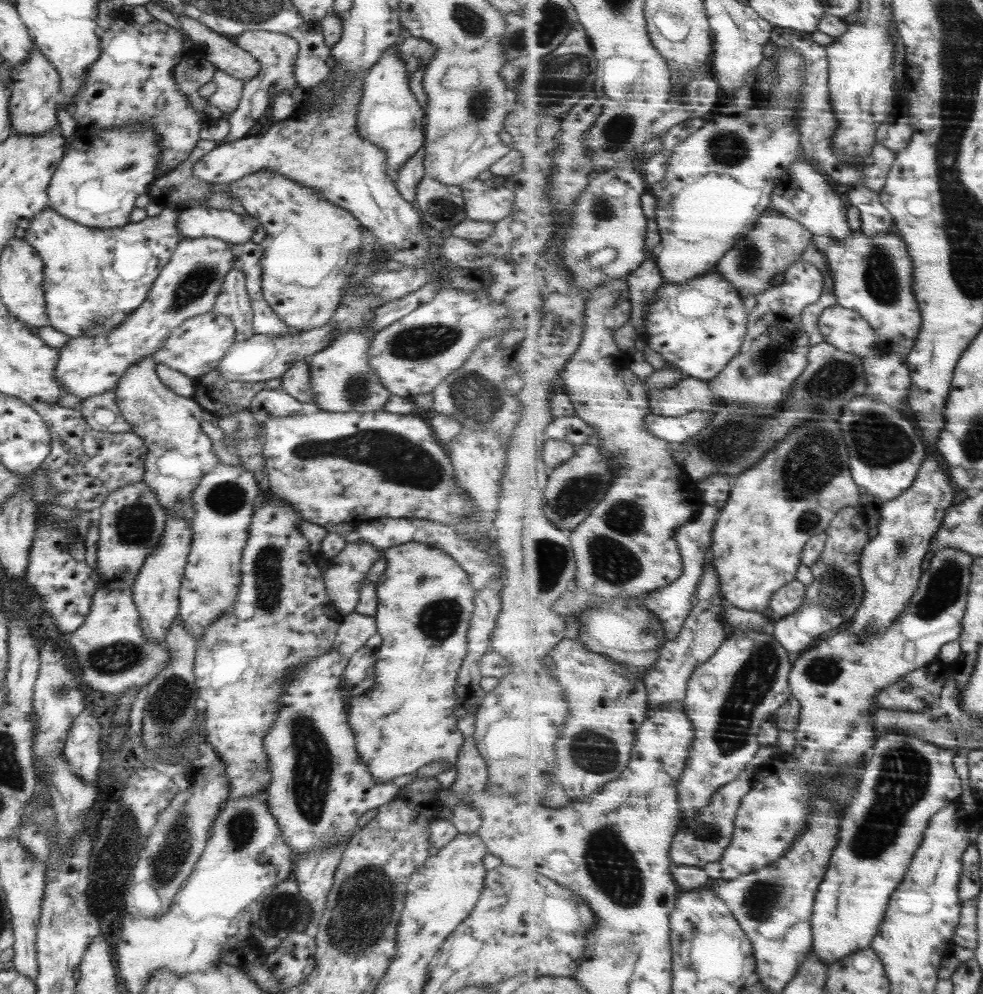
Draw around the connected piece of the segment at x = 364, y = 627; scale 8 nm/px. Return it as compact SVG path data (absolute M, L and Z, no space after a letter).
M356 611L344 615L340 621L333 648L344 658L350 658L360 650L370 636L377 633L377 624L374 616L364 616Z

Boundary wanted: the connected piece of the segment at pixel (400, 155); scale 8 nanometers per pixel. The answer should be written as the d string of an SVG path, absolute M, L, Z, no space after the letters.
M397 45L389 47L363 76L356 128L364 140L381 148L387 158L387 168L400 170L401 166L425 144L423 128L425 112L409 87L405 62L399 57Z

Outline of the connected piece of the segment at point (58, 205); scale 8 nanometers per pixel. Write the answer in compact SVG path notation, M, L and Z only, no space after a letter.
M135 122L127 126L109 128L89 136L86 140L76 138L68 147L52 175L47 188L48 208L60 213L83 226L92 229L122 227L129 222L140 194L147 194L148 187L156 180L157 164L161 158L161 148L157 144L157 132L149 122Z

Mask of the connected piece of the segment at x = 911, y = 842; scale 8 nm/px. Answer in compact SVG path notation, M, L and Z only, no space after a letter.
M889 732L879 737L869 762L864 767L863 782L843 820L840 844L836 847L827 878L821 884L815 915L815 952L830 968L850 955L870 948L881 933L892 895L899 890L916 853L923 846L932 819L944 808L959 802L964 794L962 778L954 768L957 751L944 749L931 741L902 732Z

